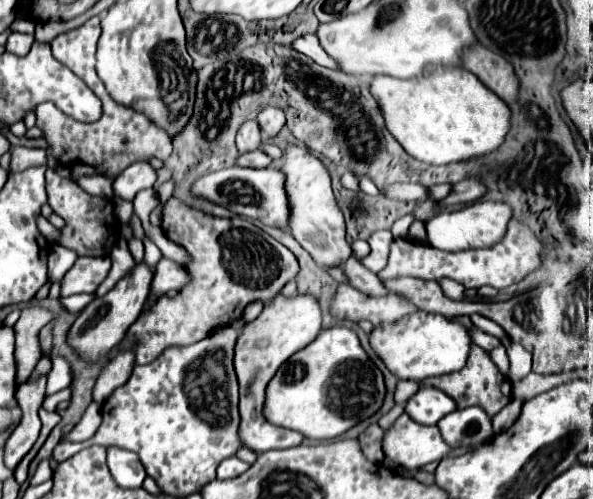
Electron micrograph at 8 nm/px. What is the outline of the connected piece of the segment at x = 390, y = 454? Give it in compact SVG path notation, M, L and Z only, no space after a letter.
M401 414L383 434L385 456L407 470L441 460L449 450L437 426L417 424L407 414Z

